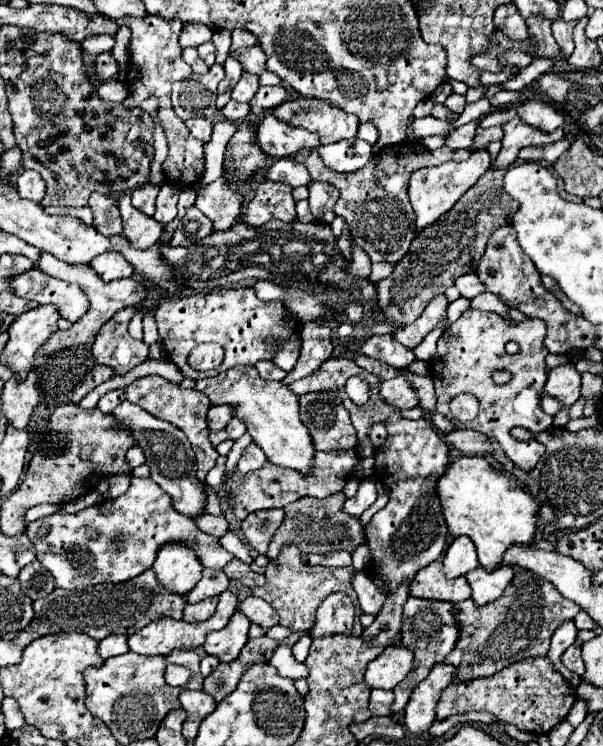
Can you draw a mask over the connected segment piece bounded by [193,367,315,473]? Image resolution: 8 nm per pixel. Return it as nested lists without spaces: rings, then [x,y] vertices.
[[[231,367],[221,375],[195,381],[193,389],[205,393],[211,405],[231,405],[233,417],[241,419],[247,425],[251,439],[263,449],[271,463],[303,473],[311,471],[315,447],[311,447],[309,431],[299,419],[299,397],[287,385],[283,385],[281,381],[261,379],[255,367]]]

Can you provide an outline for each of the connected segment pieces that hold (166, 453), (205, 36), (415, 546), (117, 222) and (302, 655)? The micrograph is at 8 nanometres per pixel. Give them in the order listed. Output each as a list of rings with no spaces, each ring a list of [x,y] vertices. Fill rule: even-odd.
[[[127,399],[113,411],[113,415],[119,419],[121,427],[131,431],[133,437],[137,439],[137,445],[143,449],[143,453],[147,457],[147,465],[151,469],[153,481],[171,497],[173,509],[191,519],[203,515],[205,503],[207,503],[207,493],[205,493],[205,485],[195,475],[197,473],[195,451],[193,451],[189,439],[183,435],[183,431],[163,419],[149,415],[139,405],[129,403]]]
[[[187,23],[185,29],[183,29],[183,35],[179,37],[179,43],[181,43],[183,49],[185,47],[199,47],[201,43],[211,41],[211,37],[213,37],[213,31],[207,25],[203,25],[203,23]]]
[[[399,411],[385,419],[387,437],[375,449],[375,465],[381,467],[381,481],[391,487],[389,503],[377,511],[367,523],[367,545],[373,555],[371,575],[387,579],[389,591],[399,587],[403,579],[413,579],[415,573],[443,555],[447,545],[447,525],[441,513],[437,481],[451,465],[449,445],[439,437],[437,429],[425,419],[405,419]]]
[[[95,193],[89,199],[89,207],[93,209],[93,227],[103,233],[103,235],[121,235],[123,233],[123,223],[119,209],[113,199],[107,195]]]
[[[309,635],[301,637],[299,643],[295,643],[293,655],[295,655],[297,661],[305,661],[305,659],[307,659],[307,655],[309,655],[309,645],[311,645],[311,637],[309,637]]]

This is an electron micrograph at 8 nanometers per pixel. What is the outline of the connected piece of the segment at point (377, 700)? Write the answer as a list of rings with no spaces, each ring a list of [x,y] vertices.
[[[373,689],[369,709],[373,715],[391,715],[391,703],[393,703],[393,691]]]

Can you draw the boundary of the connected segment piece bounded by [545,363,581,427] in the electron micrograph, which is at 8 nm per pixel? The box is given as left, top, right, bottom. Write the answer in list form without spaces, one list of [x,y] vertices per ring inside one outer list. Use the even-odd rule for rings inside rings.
[[[573,363],[559,365],[549,371],[545,393],[549,393],[551,397],[563,403],[563,411],[553,417],[555,427],[565,427],[565,423],[569,421],[567,413],[571,405],[579,399],[579,387],[581,387],[581,373],[575,369]]]

